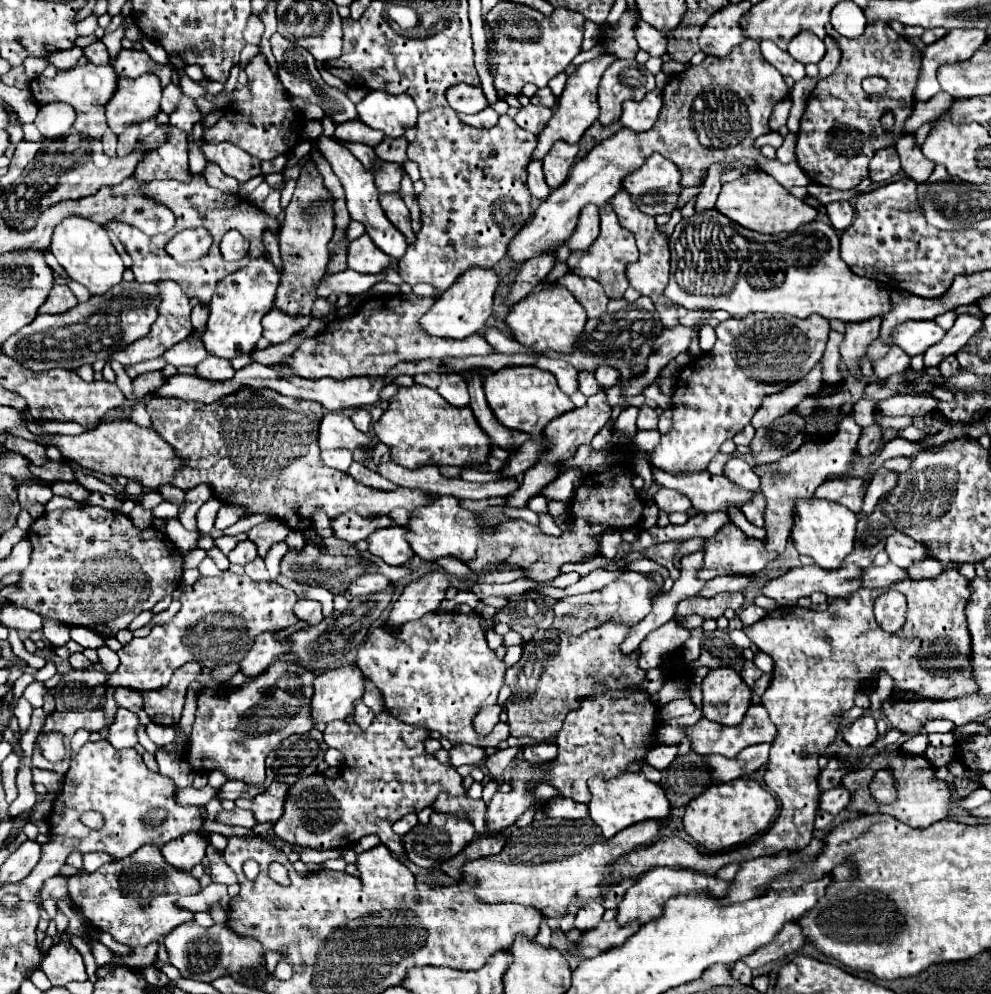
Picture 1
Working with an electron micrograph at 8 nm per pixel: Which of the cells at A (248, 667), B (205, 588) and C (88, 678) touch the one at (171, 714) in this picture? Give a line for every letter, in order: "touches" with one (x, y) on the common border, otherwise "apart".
A: apart
B: touches (173, 674)
C: apart

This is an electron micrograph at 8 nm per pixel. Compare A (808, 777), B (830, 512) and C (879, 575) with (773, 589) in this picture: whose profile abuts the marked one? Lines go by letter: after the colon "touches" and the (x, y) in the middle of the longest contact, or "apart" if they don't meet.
A: touches (848, 595)
B: touches (830, 568)
C: touches (858, 579)

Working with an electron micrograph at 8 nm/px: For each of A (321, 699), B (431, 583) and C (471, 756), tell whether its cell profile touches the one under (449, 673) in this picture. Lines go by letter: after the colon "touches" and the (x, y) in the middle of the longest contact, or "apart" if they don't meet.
A: touches (360, 670)
B: touches (404, 624)
C: touches (469, 744)

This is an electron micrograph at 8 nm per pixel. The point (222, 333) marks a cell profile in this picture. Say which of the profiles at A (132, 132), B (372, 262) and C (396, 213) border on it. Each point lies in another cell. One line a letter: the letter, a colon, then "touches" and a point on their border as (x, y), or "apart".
A: apart
B: apart
C: apart

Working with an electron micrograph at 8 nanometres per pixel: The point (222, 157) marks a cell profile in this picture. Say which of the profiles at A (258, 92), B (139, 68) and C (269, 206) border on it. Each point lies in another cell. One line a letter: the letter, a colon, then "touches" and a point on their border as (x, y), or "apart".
A: touches (235, 145)
B: apart
C: apart

